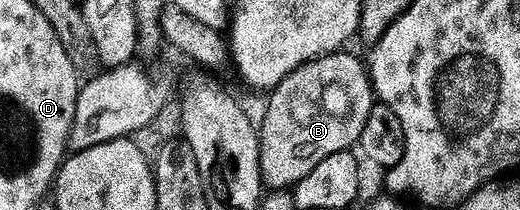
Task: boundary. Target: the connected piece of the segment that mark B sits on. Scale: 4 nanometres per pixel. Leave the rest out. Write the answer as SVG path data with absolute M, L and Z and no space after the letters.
M347 51L325 53L322 57L312 59L296 71L288 74L284 80L269 90L266 110L262 113L262 125L257 126L258 150L260 151L260 171L262 183L270 191L286 191L293 187L320 159L328 159L328 155L336 155L336 151L344 151L359 144L359 137L367 122L376 98L374 87L370 84L367 66L358 57Z

